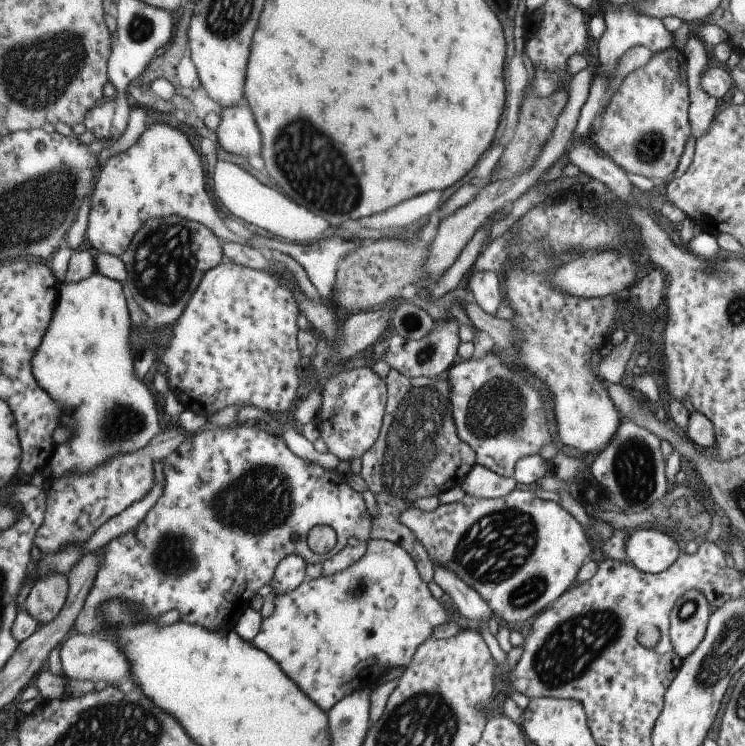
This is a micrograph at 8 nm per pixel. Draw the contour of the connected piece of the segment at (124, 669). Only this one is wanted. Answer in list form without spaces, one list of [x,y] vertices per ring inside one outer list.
[[[70,631],[69,635],[59,644],[59,666],[65,680],[105,680],[107,684],[123,682],[131,676],[131,664],[119,650],[119,646],[107,638],[99,638],[93,633],[77,633]]]

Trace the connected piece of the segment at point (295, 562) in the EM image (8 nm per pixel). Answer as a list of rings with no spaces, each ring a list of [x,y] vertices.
[[[289,554],[289,556],[282,558],[273,570],[273,578],[269,582],[272,591],[269,596],[287,594],[287,592],[295,590],[297,585],[306,579],[304,575],[305,567],[303,558],[297,556],[297,554]]]

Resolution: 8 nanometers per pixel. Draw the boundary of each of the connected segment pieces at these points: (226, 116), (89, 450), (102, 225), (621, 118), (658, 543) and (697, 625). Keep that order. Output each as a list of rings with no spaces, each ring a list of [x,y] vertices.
[[[243,102],[218,109],[219,121],[215,134],[221,148],[245,160],[251,156],[260,156],[259,131],[249,107]]]
[[[97,271],[75,284],[58,286],[57,304],[53,308],[49,326],[29,360],[31,374],[49,398],[61,406],[58,426],[69,428],[69,438],[55,443],[47,464],[38,473],[45,482],[63,476],[89,474],[105,460],[121,454],[141,450],[153,436],[159,434],[157,407],[147,386],[133,371],[135,352],[129,342],[130,321],[120,282],[111,280]]]
[[[154,122],[135,143],[103,163],[93,184],[83,236],[98,252],[119,257],[145,220],[175,215],[206,226],[219,241],[248,245],[247,239],[231,233],[223,225],[222,215],[211,204],[209,190],[205,190],[203,172],[201,160],[185,134],[165,123]]]
[[[676,47],[653,51],[645,66],[633,70],[621,80],[601,115],[599,129],[588,137],[603,156],[626,173],[645,176],[656,182],[668,181],[691,132],[688,108],[683,53]]]
[[[635,528],[624,539],[625,556],[639,572],[658,573],[675,562],[683,541],[669,532]]]
[[[687,590],[670,610],[668,633],[675,654],[683,659],[699,646],[713,605],[697,590]]]

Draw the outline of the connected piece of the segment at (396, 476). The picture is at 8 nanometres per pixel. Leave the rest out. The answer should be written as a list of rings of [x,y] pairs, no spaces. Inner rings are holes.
[[[389,368],[384,380],[386,388],[385,408],[381,428],[373,446],[361,456],[360,476],[373,494],[376,512],[366,535],[355,546],[345,545],[337,554],[321,562],[321,576],[331,576],[345,570],[352,562],[365,554],[368,540],[387,540],[398,544],[409,553],[419,579],[425,584],[433,575],[430,558],[423,546],[415,540],[413,532],[399,522],[399,514],[413,500],[425,496],[437,496],[451,487],[459,486],[465,474],[475,464],[475,453],[463,444],[455,434],[453,416],[449,410],[449,384],[439,377],[403,376]]]

